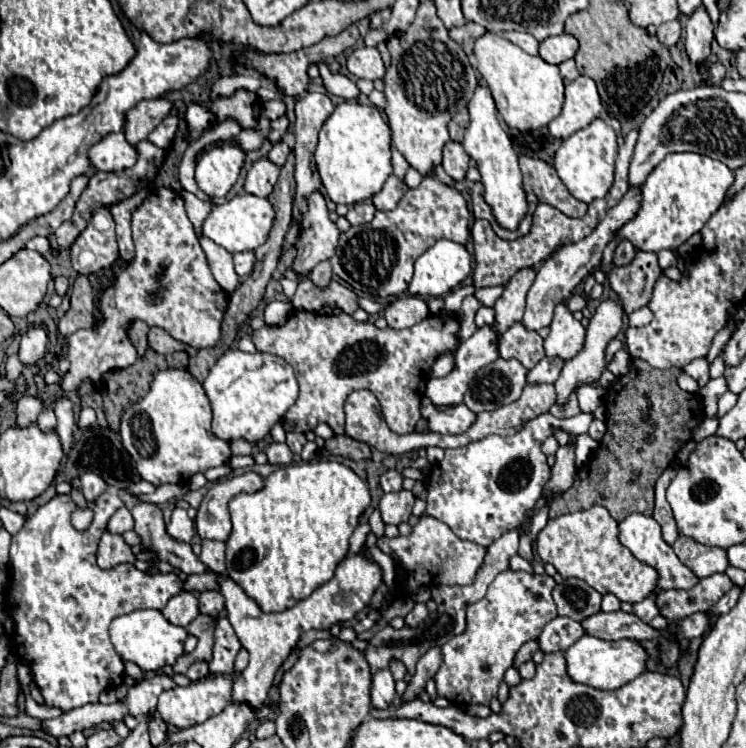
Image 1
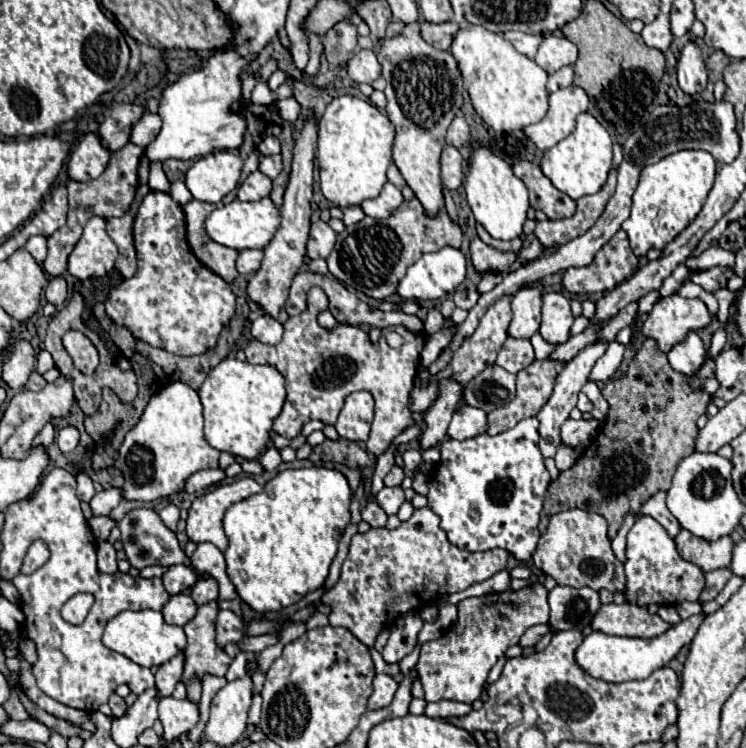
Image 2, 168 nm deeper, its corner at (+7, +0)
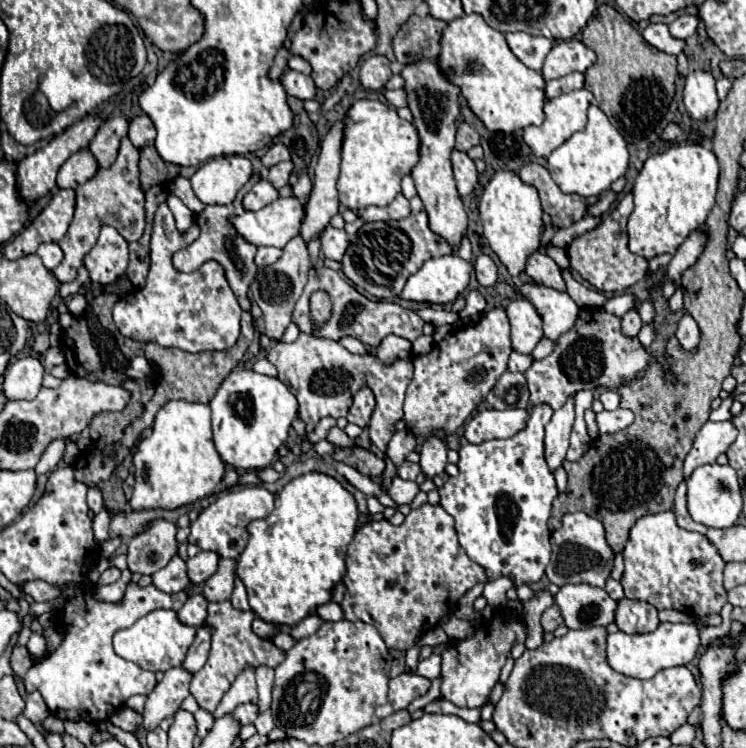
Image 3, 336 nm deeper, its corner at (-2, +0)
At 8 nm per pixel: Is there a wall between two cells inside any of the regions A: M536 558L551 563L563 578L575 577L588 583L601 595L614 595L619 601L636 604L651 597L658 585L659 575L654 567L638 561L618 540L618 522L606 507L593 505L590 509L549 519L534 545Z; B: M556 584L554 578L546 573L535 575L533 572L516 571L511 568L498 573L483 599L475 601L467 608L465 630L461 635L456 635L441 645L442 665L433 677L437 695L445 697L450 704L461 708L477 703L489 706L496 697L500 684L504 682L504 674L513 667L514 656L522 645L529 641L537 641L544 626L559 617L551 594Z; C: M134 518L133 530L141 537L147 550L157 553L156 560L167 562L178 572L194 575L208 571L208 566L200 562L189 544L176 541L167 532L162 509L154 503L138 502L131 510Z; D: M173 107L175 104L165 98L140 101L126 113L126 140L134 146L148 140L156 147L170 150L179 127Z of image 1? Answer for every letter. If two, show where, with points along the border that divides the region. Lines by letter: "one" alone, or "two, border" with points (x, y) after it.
A: one
B: one
C: one
D: two, border (174, 112), (169, 114), (147, 136), (147, 139)

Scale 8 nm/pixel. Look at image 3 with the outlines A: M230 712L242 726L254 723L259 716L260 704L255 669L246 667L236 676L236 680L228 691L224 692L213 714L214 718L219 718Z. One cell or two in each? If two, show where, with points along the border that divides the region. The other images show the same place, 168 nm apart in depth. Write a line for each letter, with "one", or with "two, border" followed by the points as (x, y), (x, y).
A: two, border (258, 702), (244, 702), (231, 711)

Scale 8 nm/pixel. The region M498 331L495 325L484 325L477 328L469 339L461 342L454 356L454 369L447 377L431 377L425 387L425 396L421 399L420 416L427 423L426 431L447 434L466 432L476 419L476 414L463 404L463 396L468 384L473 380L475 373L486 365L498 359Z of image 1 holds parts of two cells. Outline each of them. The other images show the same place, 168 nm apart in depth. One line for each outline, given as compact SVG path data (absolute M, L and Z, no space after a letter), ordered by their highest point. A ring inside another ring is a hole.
M493 324L477 328L469 339L461 342L454 356L454 369L447 374L447 377L431 377L428 380L427 387L425 387L425 396L431 399L435 408L453 407L453 405L463 404L464 393L466 393L468 384L473 380L475 373L480 368L498 359L498 343L498 331Z
M428 396L421 399L420 416L427 423L426 431L441 435L464 433L476 419L476 414L464 404L435 408Z

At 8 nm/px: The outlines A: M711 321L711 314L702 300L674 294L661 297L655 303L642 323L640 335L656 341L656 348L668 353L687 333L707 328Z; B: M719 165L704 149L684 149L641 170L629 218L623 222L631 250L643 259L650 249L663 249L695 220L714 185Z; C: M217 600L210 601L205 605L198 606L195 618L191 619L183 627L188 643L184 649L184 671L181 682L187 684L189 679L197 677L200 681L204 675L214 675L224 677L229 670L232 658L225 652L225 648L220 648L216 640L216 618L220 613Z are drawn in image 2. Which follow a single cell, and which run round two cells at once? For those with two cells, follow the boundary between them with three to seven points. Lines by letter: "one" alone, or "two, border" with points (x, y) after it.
A: one
B: one
C: one

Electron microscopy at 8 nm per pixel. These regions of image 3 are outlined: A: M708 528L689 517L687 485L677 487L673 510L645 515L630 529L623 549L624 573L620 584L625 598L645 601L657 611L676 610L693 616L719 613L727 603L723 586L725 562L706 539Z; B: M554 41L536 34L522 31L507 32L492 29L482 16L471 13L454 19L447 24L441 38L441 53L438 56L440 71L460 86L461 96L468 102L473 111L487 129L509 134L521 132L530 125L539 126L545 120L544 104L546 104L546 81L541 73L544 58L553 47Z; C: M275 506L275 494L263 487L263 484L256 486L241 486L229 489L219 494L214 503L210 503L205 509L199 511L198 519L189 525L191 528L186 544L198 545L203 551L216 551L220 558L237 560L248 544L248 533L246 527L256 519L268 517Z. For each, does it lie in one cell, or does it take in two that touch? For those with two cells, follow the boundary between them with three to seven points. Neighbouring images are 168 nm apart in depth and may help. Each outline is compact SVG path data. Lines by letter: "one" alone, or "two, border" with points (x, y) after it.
A: two, border (673, 509), (678, 525), (687, 530), (704, 534)
B: two, border (505, 34), (504, 36), (509, 48), (530, 68), (540, 72)
C: one

